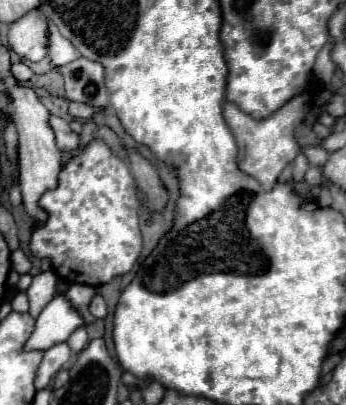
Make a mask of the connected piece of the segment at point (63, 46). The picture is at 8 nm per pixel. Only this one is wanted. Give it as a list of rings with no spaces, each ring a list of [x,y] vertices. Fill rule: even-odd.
[[[49,22],[49,58],[53,62],[53,66],[63,66],[69,64],[73,60],[77,60],[81,54],[77,52],[77,48],[73,48],[73,44],[63,38],[59,34],[59,30]]]

